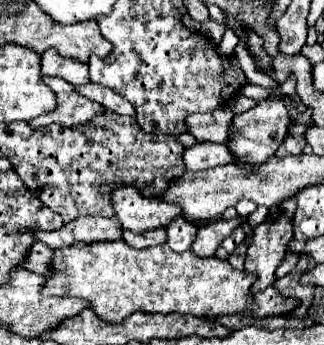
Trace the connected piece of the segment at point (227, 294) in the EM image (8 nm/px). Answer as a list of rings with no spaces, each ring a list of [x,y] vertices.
[[[123,240],[101,244],[77,244],[77,248],[57,248],[49,264],[43,294],[77,296],[91,304],[91,310],[105,322],[121,322],[135,310],[141,312],[179,312],[197,318],[215,318],[219,314],[239,314],[251,308],[255,318],[286,315],[298,302],[286,298],[273,286],[253,295],[249,292],[255,278],[233,270],[227,262],[193,256],[191,250],[179,254],[167,244],[135,250]]]

